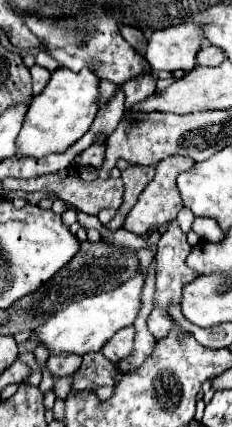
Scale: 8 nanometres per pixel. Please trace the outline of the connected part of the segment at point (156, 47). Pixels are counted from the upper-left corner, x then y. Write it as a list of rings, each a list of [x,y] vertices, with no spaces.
[[[197,21],[171,25],[151,35],[145,59],[153,71],[191,71],[205,41],[205,27]]]

